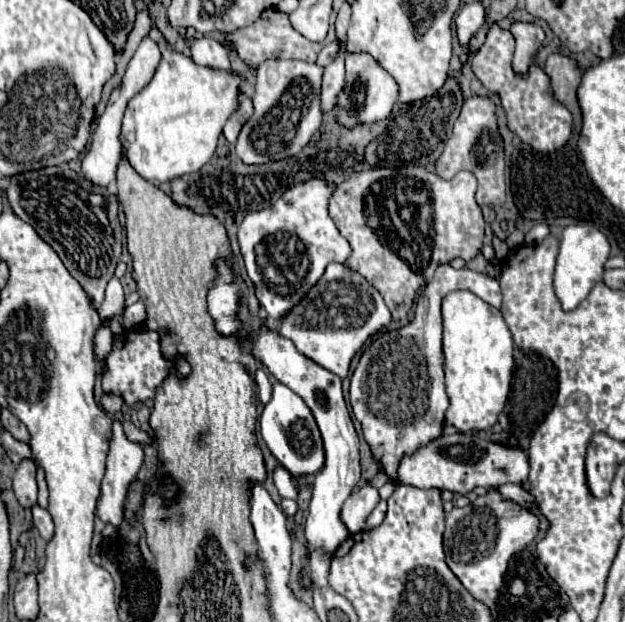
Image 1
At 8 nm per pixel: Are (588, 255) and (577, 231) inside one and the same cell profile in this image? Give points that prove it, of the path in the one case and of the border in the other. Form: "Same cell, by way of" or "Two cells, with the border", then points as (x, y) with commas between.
Same cell, by way of (575, 251)

